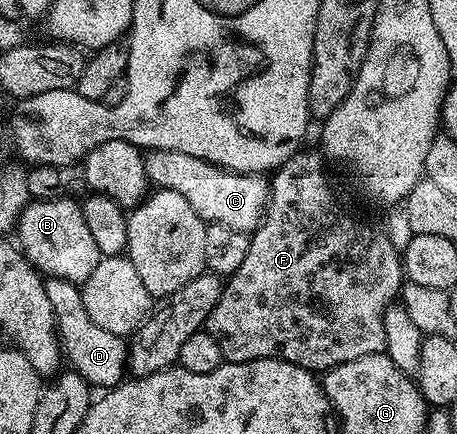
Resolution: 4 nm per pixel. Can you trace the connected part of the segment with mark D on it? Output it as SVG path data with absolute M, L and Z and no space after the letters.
M52 276L44 279L43 286L53 308L55 331L58 333L62 355L70 371L81 374L81 378L85 378L85 382L95 390L115 388L123 383L125 373L128 371L128 341L117 334L109 334L109 330L101 330L101 326L97 326L97 322L89 318L89 314L85 311L80 285L65 278Z

